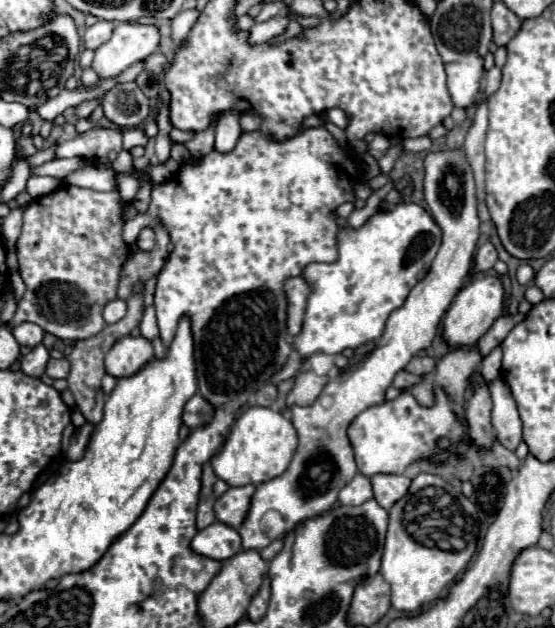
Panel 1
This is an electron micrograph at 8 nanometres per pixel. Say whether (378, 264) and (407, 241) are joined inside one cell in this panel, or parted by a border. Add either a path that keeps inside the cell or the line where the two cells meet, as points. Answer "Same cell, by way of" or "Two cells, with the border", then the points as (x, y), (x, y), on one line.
Same cell, by way of (387, 260)

